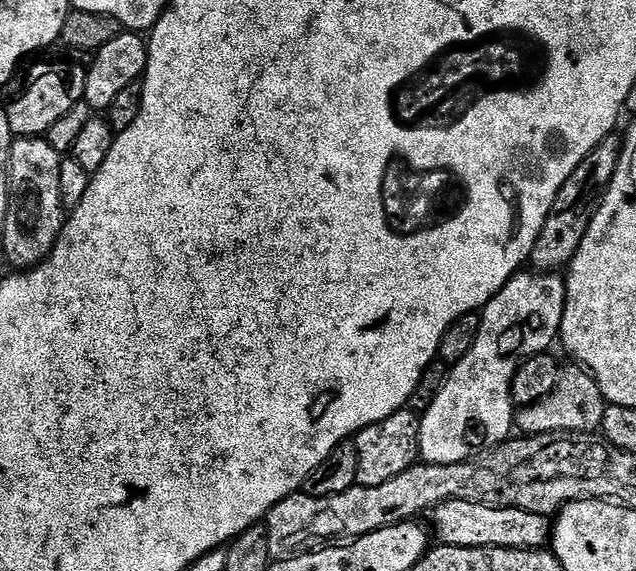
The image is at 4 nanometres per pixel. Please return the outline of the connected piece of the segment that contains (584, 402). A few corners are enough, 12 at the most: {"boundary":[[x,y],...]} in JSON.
{"boundary":[[563,367],[556,390],[518,408],[524,436],[594,434],[608,407],[587,369]]}

